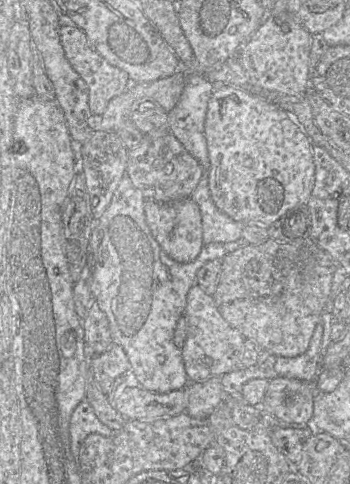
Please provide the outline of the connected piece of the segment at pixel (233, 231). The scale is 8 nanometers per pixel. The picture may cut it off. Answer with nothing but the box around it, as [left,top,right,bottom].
[190,175,245,244]

